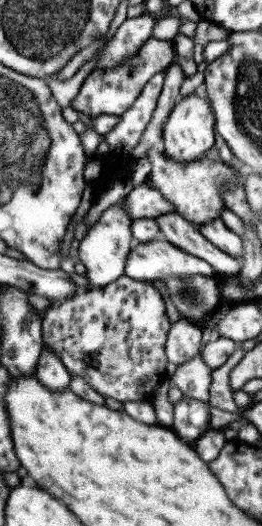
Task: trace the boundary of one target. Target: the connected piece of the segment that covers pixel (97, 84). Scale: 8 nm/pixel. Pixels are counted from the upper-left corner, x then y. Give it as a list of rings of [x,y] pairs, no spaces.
[[[147,38],[140,46],[139,51],[136,51],[135,55],[127,60],[127,63],[120,63],[118,66],[106,70],[90,71],[82,81],[78,94],[72,98],[70,108],[89,118],[100,114],[120,116],[130,109],[146,81],[157,72],[164,71],[174,58],[175,50],[172,41]]]

